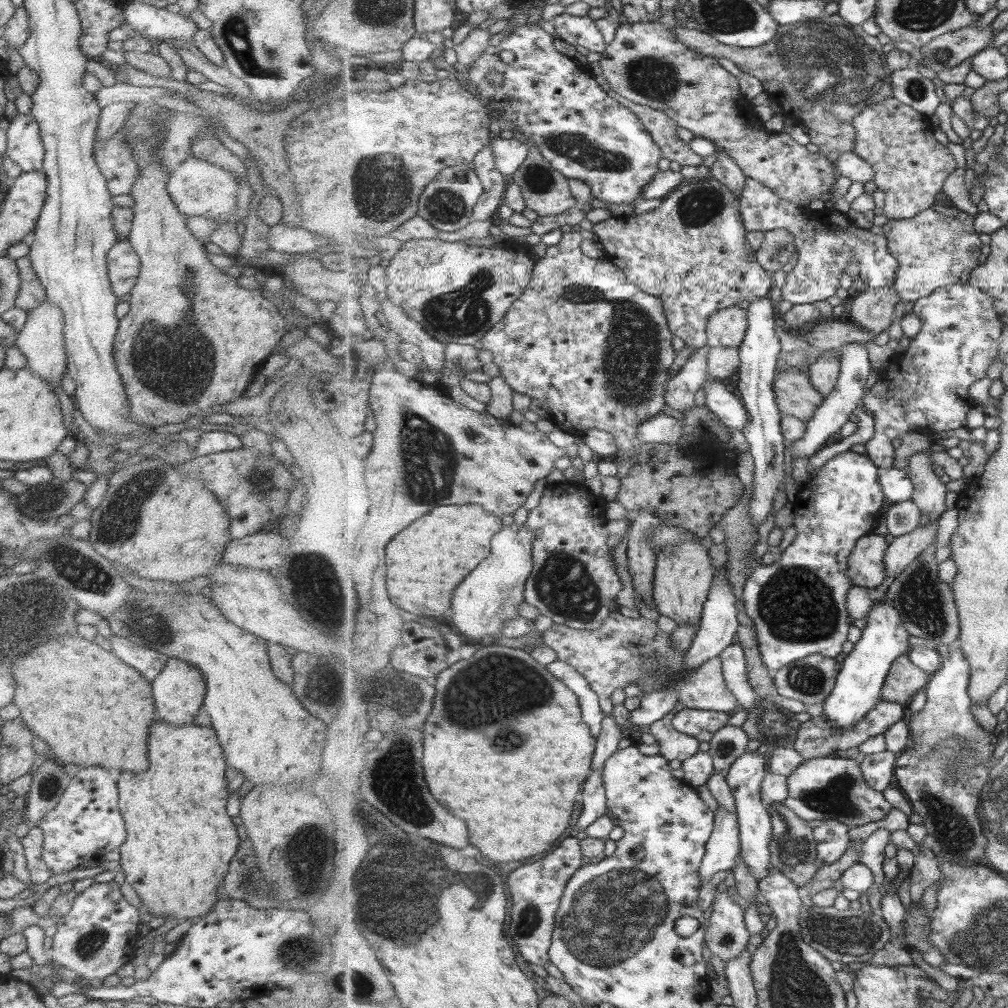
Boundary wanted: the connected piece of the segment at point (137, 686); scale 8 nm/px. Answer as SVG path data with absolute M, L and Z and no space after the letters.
M79 635L58 638L28 650L11 668L15 680L12 703L19 709L19 718L47 743L50 757L60 764L143 772L147 768L147 728L156 719L150 683L93 641Z

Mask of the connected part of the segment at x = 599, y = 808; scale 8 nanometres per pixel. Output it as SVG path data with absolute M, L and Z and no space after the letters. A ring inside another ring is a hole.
M594 769L593 776L589 776L587 786L583 790L583 800L581 801L583 809L571 836L575 836L577 831L583 828L586 829L591 824L595 824L599 818L609 814L603 769Z

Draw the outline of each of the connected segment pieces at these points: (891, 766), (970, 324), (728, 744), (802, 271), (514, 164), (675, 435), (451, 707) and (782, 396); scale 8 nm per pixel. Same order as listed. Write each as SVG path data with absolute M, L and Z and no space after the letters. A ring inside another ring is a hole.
M889 750L865 756L860 765L868 785L875 790L885 790L893 782L898 768L895 766L898 756L899 754L893 754Z
M959 283L937 289L931 296L916 301L914 313L922 320L921 333L912 340L894 368L881 368L876 383L864 396L864 406L876 418L876 433L866 444L866 454L881 469L881 474L889 471L896 460L895 438L904 441L910 433L923 433L931 438L933 433L966 428L967 414L973 410L969 388L987 376L989 366L1002 348L1004 322L994 305L994 298L979 287Z
M725 725L720 728L708 750L713 756L716 770L729 770L736 760L745 755L749 742L749 736L740 726Z
M749 177L746 180L746 187L743 189L743 195L739 199L739 208L748 232L762 231L765 233L769 230L783 228L793 234L798 248L798 262L794 269L786 274L786 281L781 287L782 300L787 300L792 305L813 304L835 296L837 288L839 288L839 278L844 274L845 268L851 261L857 262L861 268L861 278L867 287L874 289L891 287L895 282L897 270L899 270L899 259L891 255L886 236L884 234L874 236L869 230L858 228L846 214L837 212L834 208L827 209L819 205L799 208L795 203L775 194L762 182Z
M514 136L510 139L498 137L493 146L498 169L504 175L513 176L529 158L529 146Z
M661 412L644 422L638 430L639 440L645 444L675 444L683 436L683 423Z
M486 643L480 645L472 657L461 659L453 663L449 668L443 670L438 676L436 683L437 694L434 700L434 710L422 726L425 728L425 774L427 774L428 785L431 792L443 806L451 810L451 814L463 818L469 826L469 838L471 844L477 846L489 860L493 862L519 862L527 860L539 854L547 854L555 842L567 832L573 820L577 796L583 790L583 784L587 776L591 774L591 766L594 764L594 755L597 742L591 733L590 726L583 722L582 707L580 706L578 694L570 690L561 680L548 670L548 665L539 664L532 653L523 649L510 648L501 645Z
M785 368L774 382L778 407L783 414L799 418L808 423L824 403L826 397L818 391L809 373L800 368Z

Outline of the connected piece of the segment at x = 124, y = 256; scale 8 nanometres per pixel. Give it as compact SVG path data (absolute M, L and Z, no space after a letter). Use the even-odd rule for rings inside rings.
M120 237L108 250L107 275L112 293L119 298L127 294L135 284L140 270L140 261L133 247L125 237Z

